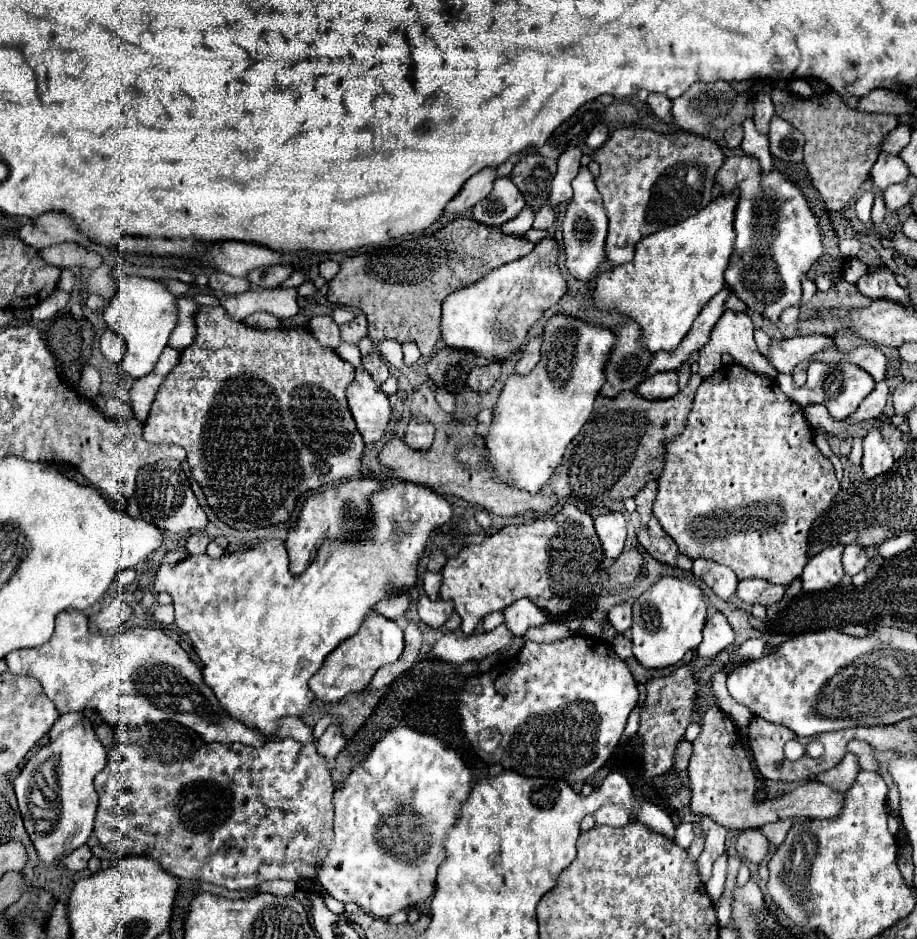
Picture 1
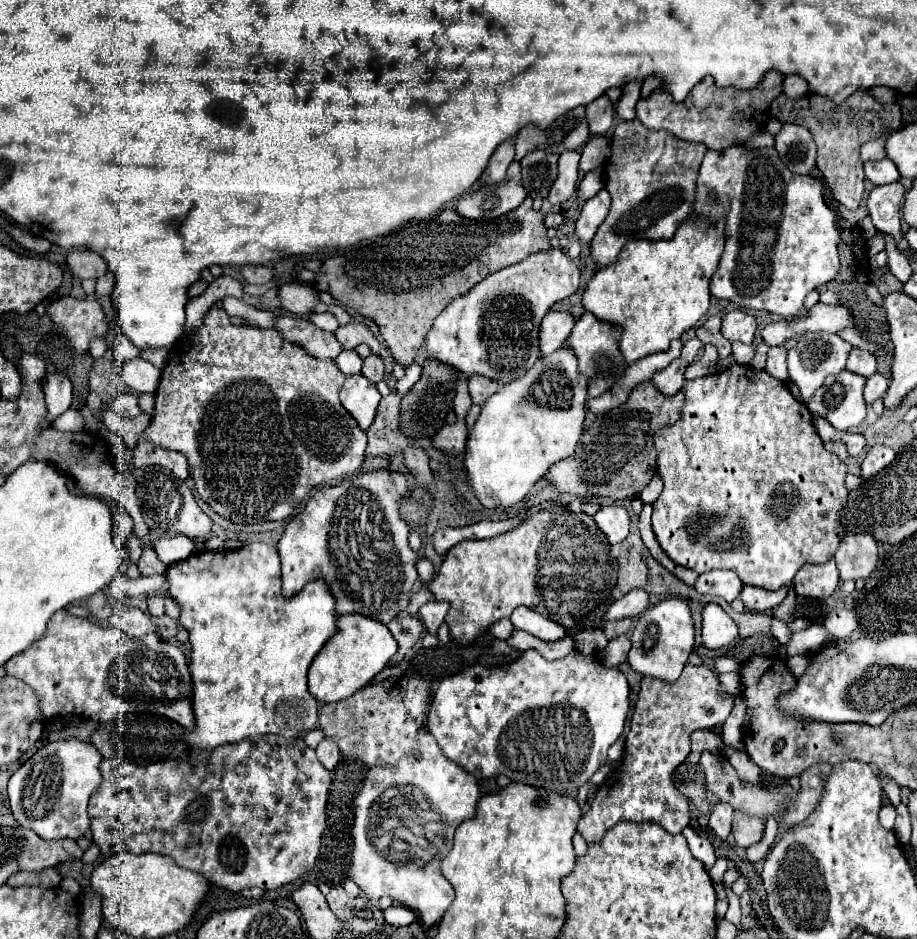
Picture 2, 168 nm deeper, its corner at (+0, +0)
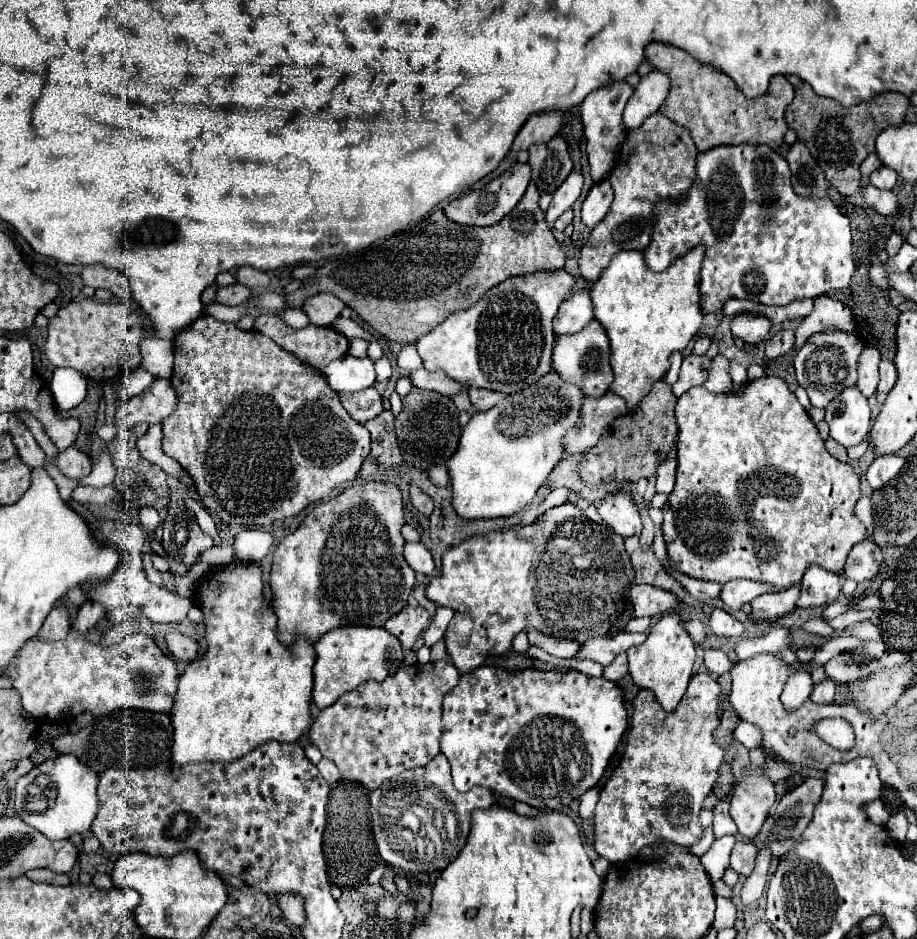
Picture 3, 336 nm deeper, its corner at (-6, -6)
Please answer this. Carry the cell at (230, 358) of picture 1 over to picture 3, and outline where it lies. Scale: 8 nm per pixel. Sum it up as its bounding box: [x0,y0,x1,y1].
[162,314,370,528]

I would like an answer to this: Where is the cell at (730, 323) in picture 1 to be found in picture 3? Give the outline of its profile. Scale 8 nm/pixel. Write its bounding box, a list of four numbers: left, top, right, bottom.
[732,312,772,344]

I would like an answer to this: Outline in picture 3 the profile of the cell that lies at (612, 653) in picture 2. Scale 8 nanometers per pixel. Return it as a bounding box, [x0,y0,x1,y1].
[604,652,628,682]

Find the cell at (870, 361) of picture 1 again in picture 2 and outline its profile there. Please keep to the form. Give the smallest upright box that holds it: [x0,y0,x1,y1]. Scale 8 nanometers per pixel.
[846,348,876,378]

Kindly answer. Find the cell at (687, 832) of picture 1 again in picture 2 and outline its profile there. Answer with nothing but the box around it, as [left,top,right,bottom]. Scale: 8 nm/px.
[682,828,716,868]

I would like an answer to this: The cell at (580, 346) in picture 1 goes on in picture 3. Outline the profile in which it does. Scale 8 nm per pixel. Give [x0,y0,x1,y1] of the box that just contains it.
[446,370,584,518]

